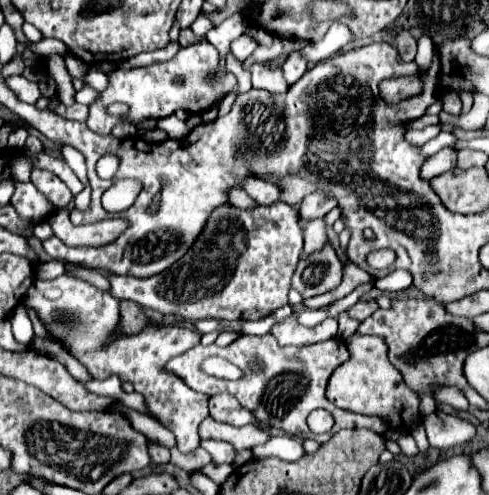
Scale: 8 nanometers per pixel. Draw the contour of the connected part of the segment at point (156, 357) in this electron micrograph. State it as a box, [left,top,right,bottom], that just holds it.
[24,274,208,454]

